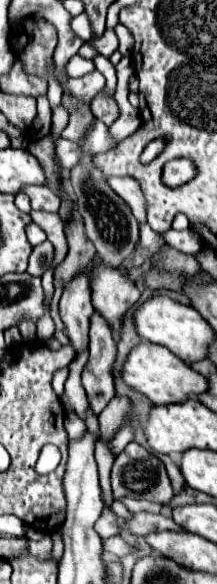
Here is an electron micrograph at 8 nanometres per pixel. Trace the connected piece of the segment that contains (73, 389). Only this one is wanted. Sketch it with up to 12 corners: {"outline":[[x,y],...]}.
{"outline":[[89,351],[78,354],[70,364],[70,376],[62,404],[84,418],[88,408],[81,373]]}

